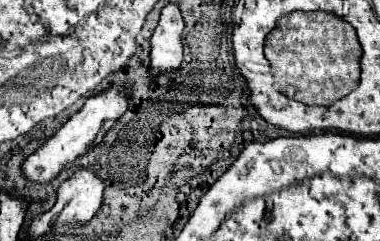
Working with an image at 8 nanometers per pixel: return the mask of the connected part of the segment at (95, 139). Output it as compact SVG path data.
M109 88L93 98L89 98L85 102L85 106L73 114L41 148L37 148L23 164L21 164L21 174L27 180L33 180L35 184L49 184L53 182L67 164L73 164L81 154L85 154L89 148L97 146L103 136L107 134L107 130L123 116L123 112L127 110L127 94L123 90L117 88Z

